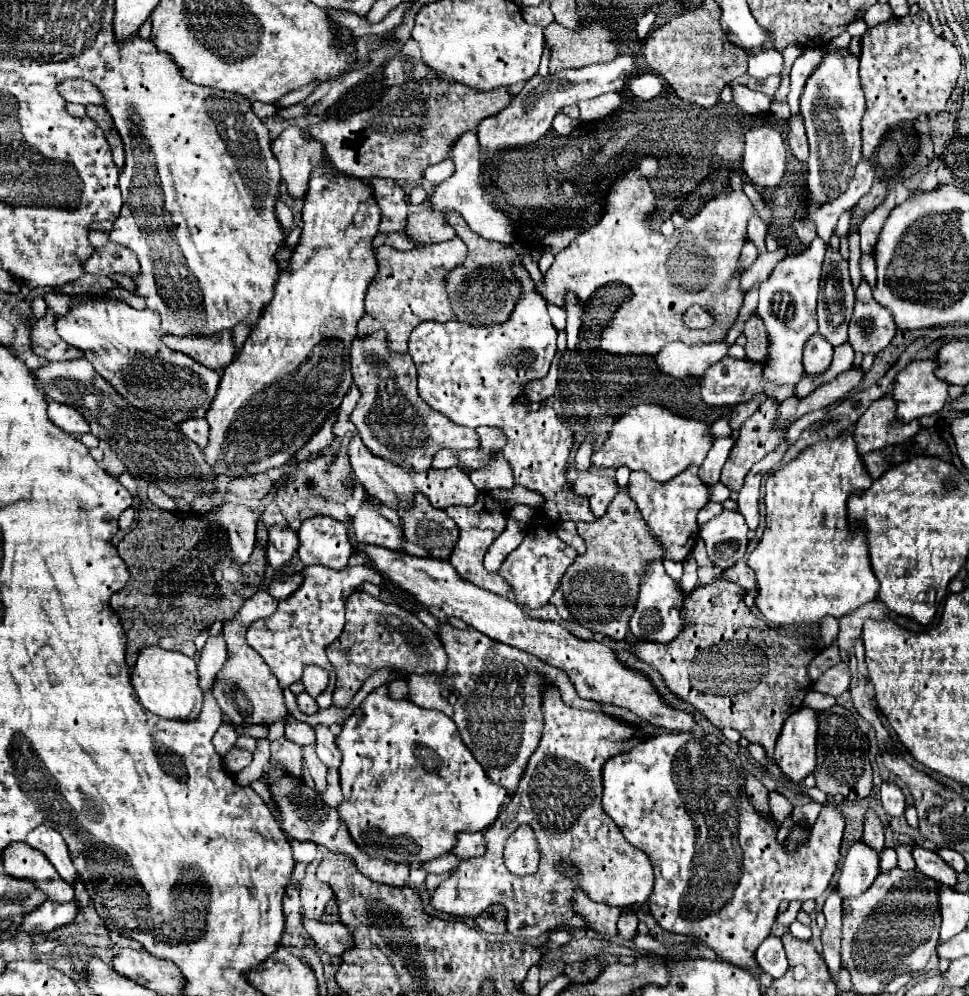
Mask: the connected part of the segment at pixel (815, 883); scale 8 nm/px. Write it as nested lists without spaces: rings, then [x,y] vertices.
[[[679,732],[679,734],[659,734],[659,736],[653,736],[649,738],[645,744],[639,744],[637,748],[633,748],[631,752],[625,752],[621,756],[615,756],[611,758],[605,768],[603,768],[603,808],[605,812],[617,822],[617,826],[623,830],[625,838],[639,850],[643,850],[653,868],[655,868],[655,892],[651,892],[647,904],[649,904],[649,914],[657,920],[657,924],[667,930],[667,932],[675,932],[675,934],[685,934],[685,936],[695,936],[697,940],[701,940],[705,946],[709,946],[711,950],[715,950],[715,954],[721,958],[721,960],[727,960],[729,964],[733,966],[739,966],[747,972],[753,974],[753,978],[759,980],[759,974],[761,974],[761,968],[757,966],[757,960],[755,960],[755,950],[759,948],[759,944],[769,936],[771,932],[771,926],[775,924],[775,918],[777,918],[777,912],[779,912],[779,902],[783,900],[799,900],[799,902],[805,902],[805,900],[817,900],[829,886],[835,870],[837,870],[837,864],[839,864],[839,846],[841,846],[841,838],[843,838],[843,828],[845,828],[845,816],[841,814],[841,810],[835,806],[835,804],[825,804],[821,808],[821,814],[817,818],[817,822],[809,828],[809,838],[799,842],[795,846],[793,852],[787,850],[785,842],[779,842],[777,840],[777,822],[773,816],[761,816],[755,806],[751,804],[751,800],[747,798],[745,792],[741,792],[739,796],[739,810],[737,810],[737,842],[735,842],[735,782],[743,782],[743,768],[741,768],[741,760],[739,760],[739,754],[725,742],[721,742],[719,738],[715,736],[709,736],[709,734],[695,734],[695,732]]]

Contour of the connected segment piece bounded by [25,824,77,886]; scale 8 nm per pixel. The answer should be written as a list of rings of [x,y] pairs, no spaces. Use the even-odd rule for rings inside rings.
[[[39,826],[37,830],[31,830],[27,840],[25,840],[29,846],[33,846],[35,850],[43,852],[49,862],[57,868],[59,876],[67,882],[67,884],[75,884],[77,882],[77,870],[69,858],[69,852],[67,852],[67,844],[65,840],[61,838],[61,834],[49,826]]]

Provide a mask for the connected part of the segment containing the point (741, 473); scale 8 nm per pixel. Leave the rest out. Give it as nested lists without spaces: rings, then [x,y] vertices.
[[[765,398],[765,402],[759,404],[755,414],[741,424],[739,438],[737,438],[735,446],[731,448],[731,454],[729,454],[729,458],[727,458],[725,466],[723,466],[723,472],[721,472],[721,484],[725,484],[731,492],[739,492],[739,488],[745,484],[745,476],[749,474],[753,464],[757,464],[761,458],[765,458],[769,452],[773,452],[777,448],[777,444],[785,438],[787,430],[777,428],[779,404],[781,402],[777,402],[773,398]]]

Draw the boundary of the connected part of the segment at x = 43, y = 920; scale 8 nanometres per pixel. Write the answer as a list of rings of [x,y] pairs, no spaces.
[[[75,900],[69,904],[41,904],[35,908],[35,912],[29,912],[23,916],[23,922],[19,924],[19,932],[25,934],[37,934],[37,932],[51,932],[63,924],[73,922],[77,916],[77,904]]]

